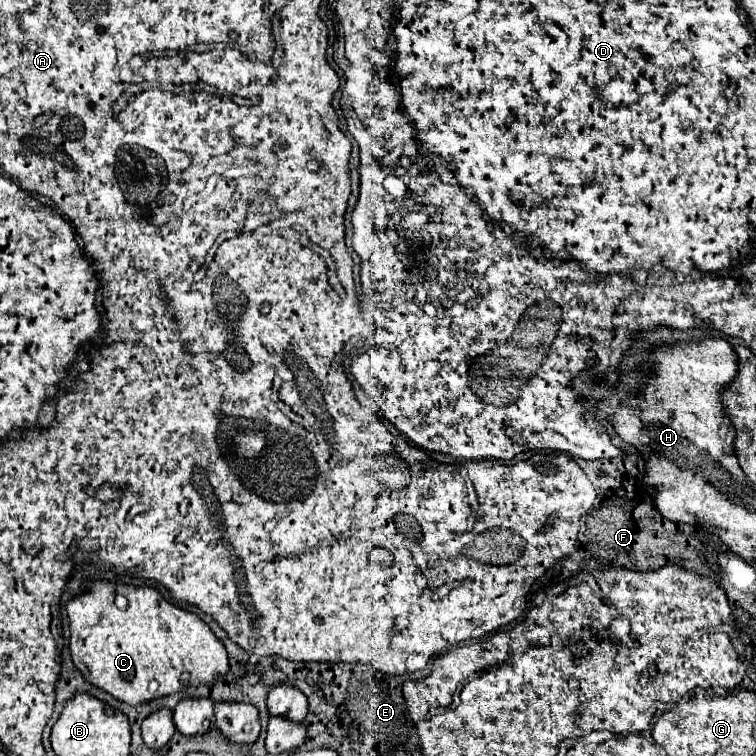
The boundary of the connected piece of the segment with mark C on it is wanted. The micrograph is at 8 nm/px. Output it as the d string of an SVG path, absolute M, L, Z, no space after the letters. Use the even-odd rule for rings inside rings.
M106 579L90 581L86 589L72 597L66 603L68 619L70 619L70 651L72 651L72 661L82 675L108 691L112 697L136 705L144 703L162 695L176 693L180 689L180 675L184 671L190 673L190 683L200 685L200 683L212 683L218 675L224 675L228 671L228 655L220 639L210 631L210 627L190 611L184 611L182 607L170 603L160 595L158 589L154 587L136 587L136 585L126 585L126 583L114 583ZM124 595L128 599L128 609L120 611L114 605L114 597Z

